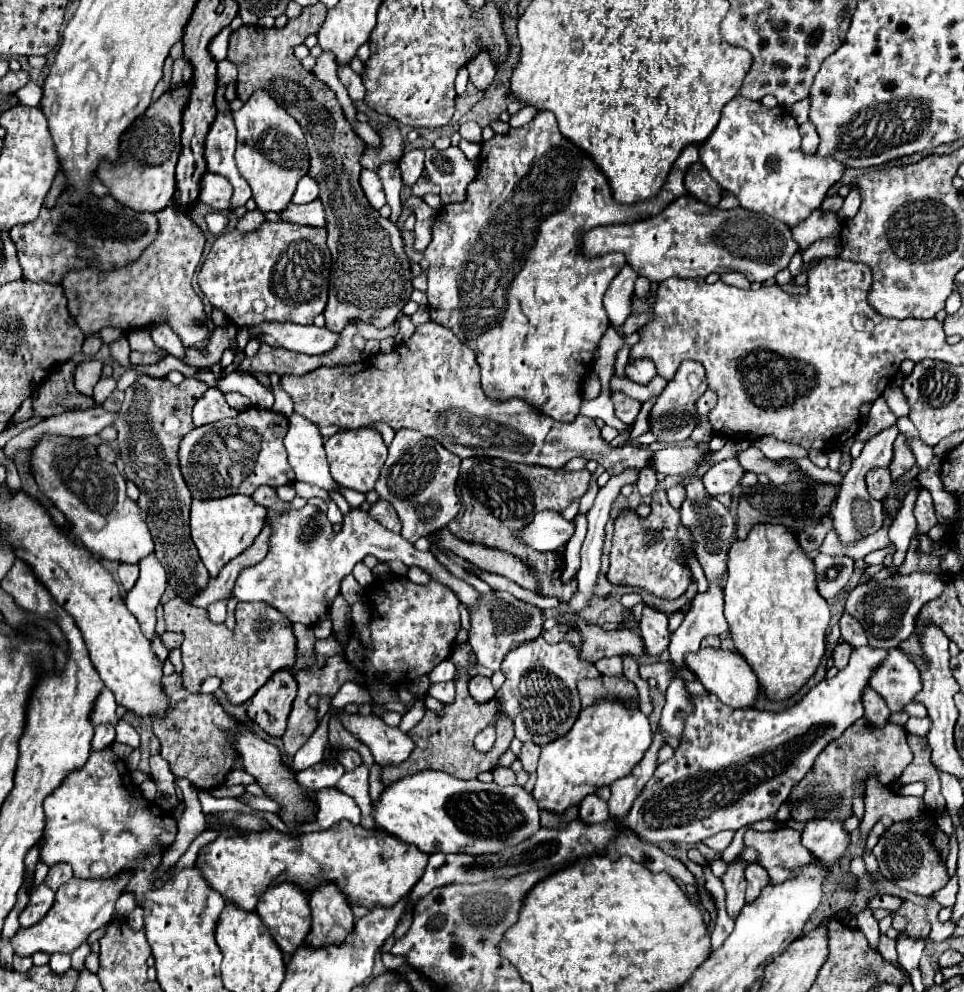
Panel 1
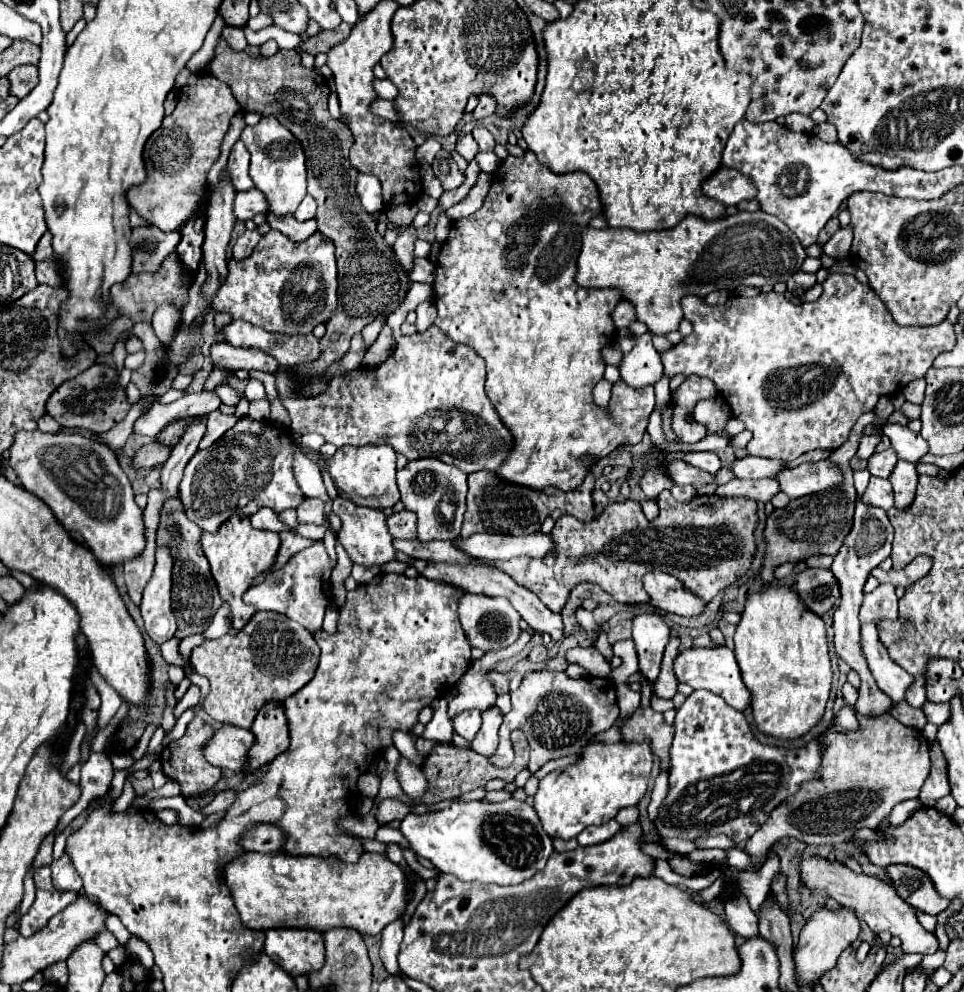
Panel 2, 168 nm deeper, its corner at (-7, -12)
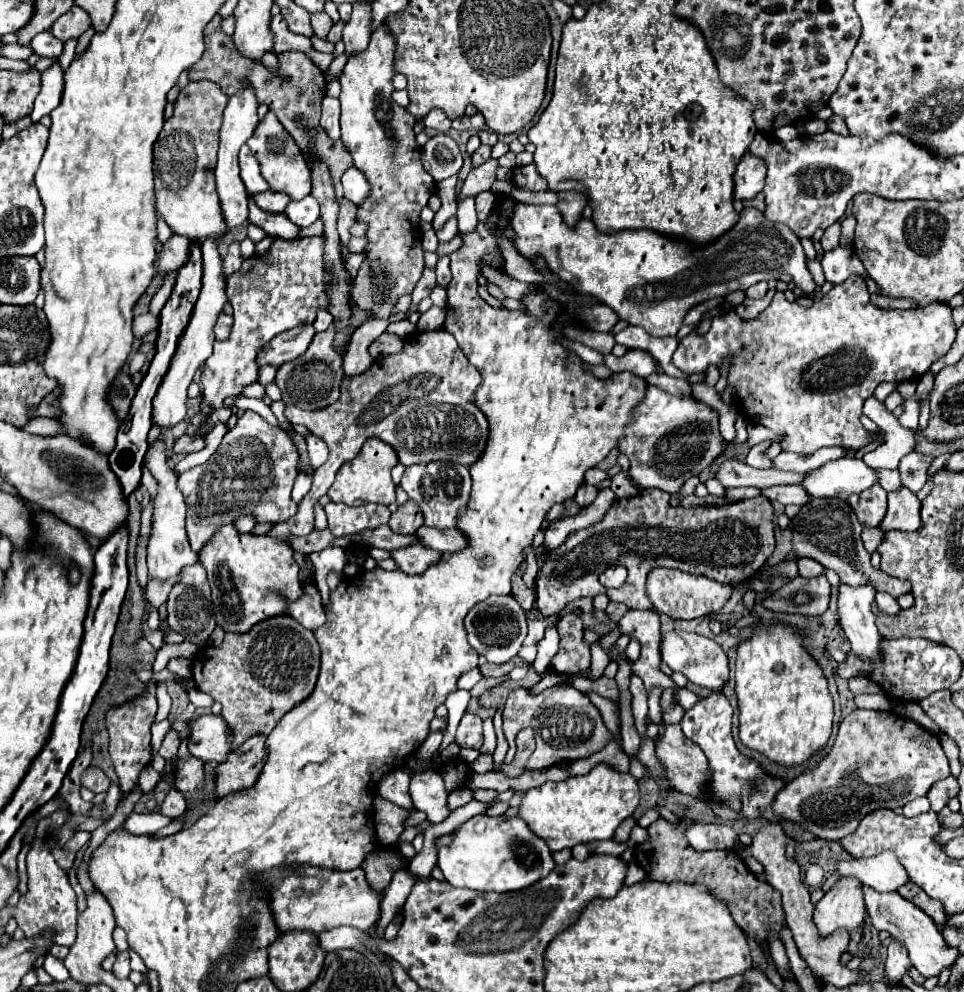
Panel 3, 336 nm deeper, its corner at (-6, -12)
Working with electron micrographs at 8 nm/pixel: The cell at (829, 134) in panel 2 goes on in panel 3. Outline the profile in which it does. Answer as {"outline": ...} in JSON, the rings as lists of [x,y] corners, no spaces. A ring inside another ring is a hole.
{"outline":[[[833,114],[827,124],[829,124],[829,130],[831,130],[831,132],[837,132],[837,134],[841,134],[841,136],[847,136],[847,134],[849,134],[849,130],[847,130],[847,126],[845,126],[845,120],[843,120],[841,116],[837,116],[837,114]]]}

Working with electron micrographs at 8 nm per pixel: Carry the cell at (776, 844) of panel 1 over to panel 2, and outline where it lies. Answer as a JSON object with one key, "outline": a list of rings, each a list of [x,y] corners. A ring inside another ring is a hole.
{"outline":[[[810,856],[810,858],[800,858],[798,864],[800,870],[800,882],[804,888],[812,890],[812,892],[820,892],[824,890],[830,898],[834,898],[838,904],[850,908],[856,912],[858,920],[864,920],[872,932],[884,932],[888,930],[890,934],[898,936],[902,940],[902,950],[904,952],[922,952],[922,954],[932,954],[936,952],[936,936],[926,932],[918,920],[916,920],[916,912],[912,906],[908,906],[898,894],[896,890],[872,876],[866,874],[856,874],[852,872],[848,866],[840,864],[840,862],[830,862],[826,858],[820,856]]]}

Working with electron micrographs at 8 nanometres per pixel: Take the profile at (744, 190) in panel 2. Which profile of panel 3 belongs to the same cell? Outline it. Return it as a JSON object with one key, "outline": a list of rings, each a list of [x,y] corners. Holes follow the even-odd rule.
{"outline":[[[745,154],[737,166],[735,172],[735,198],[737,200],[749,200],[755,198],[763,186],[765,186],[765,162],[761,158],[753,158],[751,154]]]}

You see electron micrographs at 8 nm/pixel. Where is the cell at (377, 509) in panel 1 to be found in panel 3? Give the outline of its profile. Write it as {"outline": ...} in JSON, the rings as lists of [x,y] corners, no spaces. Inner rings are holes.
{"outline":[[[413,500],[401,504],[389,518],[389,528],[397,534],[413,534],[413,530],[417,530],[419,526],[423,526],[423,514]]]}

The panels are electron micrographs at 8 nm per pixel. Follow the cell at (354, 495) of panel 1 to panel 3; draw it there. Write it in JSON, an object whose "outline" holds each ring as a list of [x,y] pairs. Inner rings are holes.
{"outline":[[[307,432],[305,440],[307,440],[307,448],[309,448],[311,464],[313,464],[313,468],[319,468],[319,466],[327,460],[327,456],[329,456],[327,446],[325,446],[325,442],[323,442],[323,440],[319,440],[319,438],[317,438],[317,436],[313,436],[311,432]]]}

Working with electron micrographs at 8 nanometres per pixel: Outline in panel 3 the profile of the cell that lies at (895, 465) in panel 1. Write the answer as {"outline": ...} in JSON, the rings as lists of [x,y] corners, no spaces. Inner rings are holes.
{"outline":[[[901,488],[897,492],[889,492],[889,510],[879,528],[883,532],[891,532],[891,530],[915,532],[921,526],[919,510],[921,510],[921,502],[911,490]]]}

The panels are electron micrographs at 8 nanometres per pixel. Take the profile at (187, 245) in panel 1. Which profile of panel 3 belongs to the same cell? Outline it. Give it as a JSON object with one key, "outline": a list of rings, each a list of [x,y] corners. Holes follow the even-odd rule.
{"outline":[[[299,326],[293,330],[287,330],[285,334],[275,336],[257,356],[259,366],[265,364],[273,364],[273,366],[281,366],[283,362],[295,360],[299,358],[307,346],[311,344],[315,336],[315,328],[313,326]]]}

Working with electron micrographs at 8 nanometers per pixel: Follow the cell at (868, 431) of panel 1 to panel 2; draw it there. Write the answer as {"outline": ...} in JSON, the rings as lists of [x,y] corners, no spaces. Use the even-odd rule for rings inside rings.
{"outline":[[[888,448],[888,450],[882,450],[882,452],[874,452],[874,454],[868,458],[868,470],[870,470],[872,476],[888,478],[896,462],[898,462],[898,458],[896,458],[894,450]]]}

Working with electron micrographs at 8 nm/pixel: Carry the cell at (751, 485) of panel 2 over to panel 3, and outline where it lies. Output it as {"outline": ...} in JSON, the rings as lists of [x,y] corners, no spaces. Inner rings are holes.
{"outline":[[[773,486],[773,488],[765,488],[763,496],[771,498],[771,500],[779,500],[781,504],[797,504],[803,506],[805,502],[809,502],[809,494],[805,494],[803,486]]]}

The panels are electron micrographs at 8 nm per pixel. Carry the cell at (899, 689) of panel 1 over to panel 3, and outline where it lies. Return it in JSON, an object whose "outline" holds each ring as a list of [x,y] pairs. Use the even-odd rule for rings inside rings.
{"outline":[[[839,586],[839,600],[837,600],[837,612],[839,612],[839,624],[851,642],[851,650],[867,660],[879,656],[879,644],[881,634],[875,626],[875,616],[871,612],[871,604],[875,600],[875,590],[871,586]]]}

